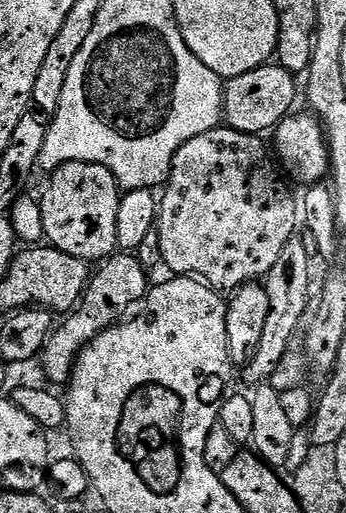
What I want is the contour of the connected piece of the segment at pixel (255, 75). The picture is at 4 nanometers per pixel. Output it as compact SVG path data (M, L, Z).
M268 64L261 68L253 68L241 76L230 79L223 92L223 112L225 122L230 129L246 134L266 135L274 131L276 126L292 113L291 105L295 102L296 75L288 72L278 64Z

